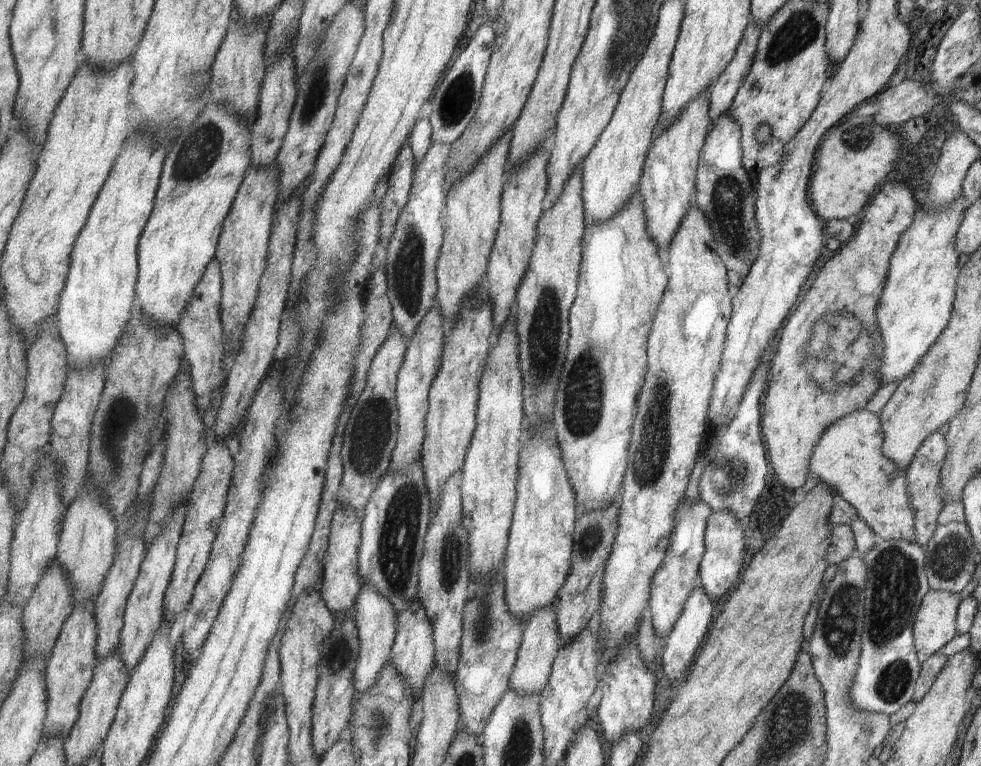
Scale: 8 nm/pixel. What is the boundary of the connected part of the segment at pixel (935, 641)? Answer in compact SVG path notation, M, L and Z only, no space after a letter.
M929 589L921 599L912 626L917 660L922 663L956 635L958 593Z

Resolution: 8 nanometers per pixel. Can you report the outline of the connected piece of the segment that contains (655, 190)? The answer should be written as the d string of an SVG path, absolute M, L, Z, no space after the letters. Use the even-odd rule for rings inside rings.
M707 88L707 91L703 91L702 95L689 103L679 120L674 121L654 140L648 152L638 189L646 212L649 234L665 257L669 254L669 246L693 204L698 186L698 164L702 148L705 146L703 138L705 134L709 134L709 127L709 88Z

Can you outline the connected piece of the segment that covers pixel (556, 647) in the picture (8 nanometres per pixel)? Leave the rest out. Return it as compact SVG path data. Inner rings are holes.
M555 604L534 613L525 623L522 647L519 649L518 660L510 676L510 688L515 689L522 697L540 695L549 686L555 659L563 646L565 640L558 631Z

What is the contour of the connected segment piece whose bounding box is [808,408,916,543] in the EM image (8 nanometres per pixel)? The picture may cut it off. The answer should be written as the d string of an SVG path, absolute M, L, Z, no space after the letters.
M864 408L852 412L823 431L809 459L810 474L831 486L837 495L846 500L878 540L903 539L916 543L905 472L883 456L880 451L882 440L877 414Z

